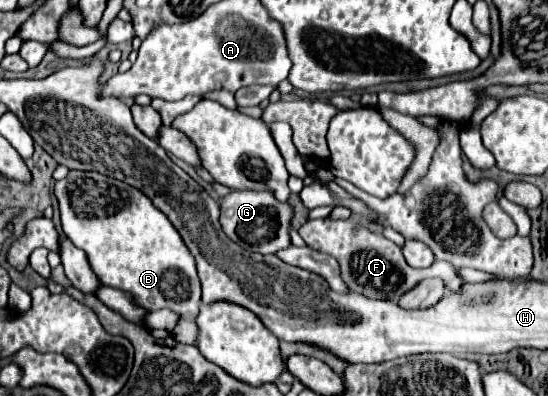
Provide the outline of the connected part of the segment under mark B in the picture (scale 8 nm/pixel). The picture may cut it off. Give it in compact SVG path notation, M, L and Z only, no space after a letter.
M70 170L70 174L56 182L56 198L60 202L60 218L62 228L70 242L84 250L94 274L102 280L104 286L118 288L130 292L134 300L146 310L174 310L182 318L196 318L200 310L200 282L196 276L196 262L178 230L170 224L170 220L152 204L152 200L128 186L126 182L118 182L98 172L82 172Z

